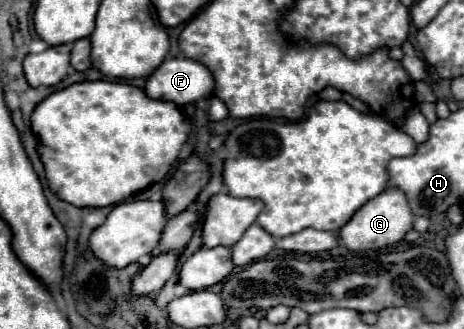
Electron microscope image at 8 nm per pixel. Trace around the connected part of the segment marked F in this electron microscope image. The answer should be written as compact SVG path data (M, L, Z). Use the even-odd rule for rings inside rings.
M184 56L166 58L148 78L144 92L154 100L168 100L178 106L196 102L212 92L212 74L200 62Z

